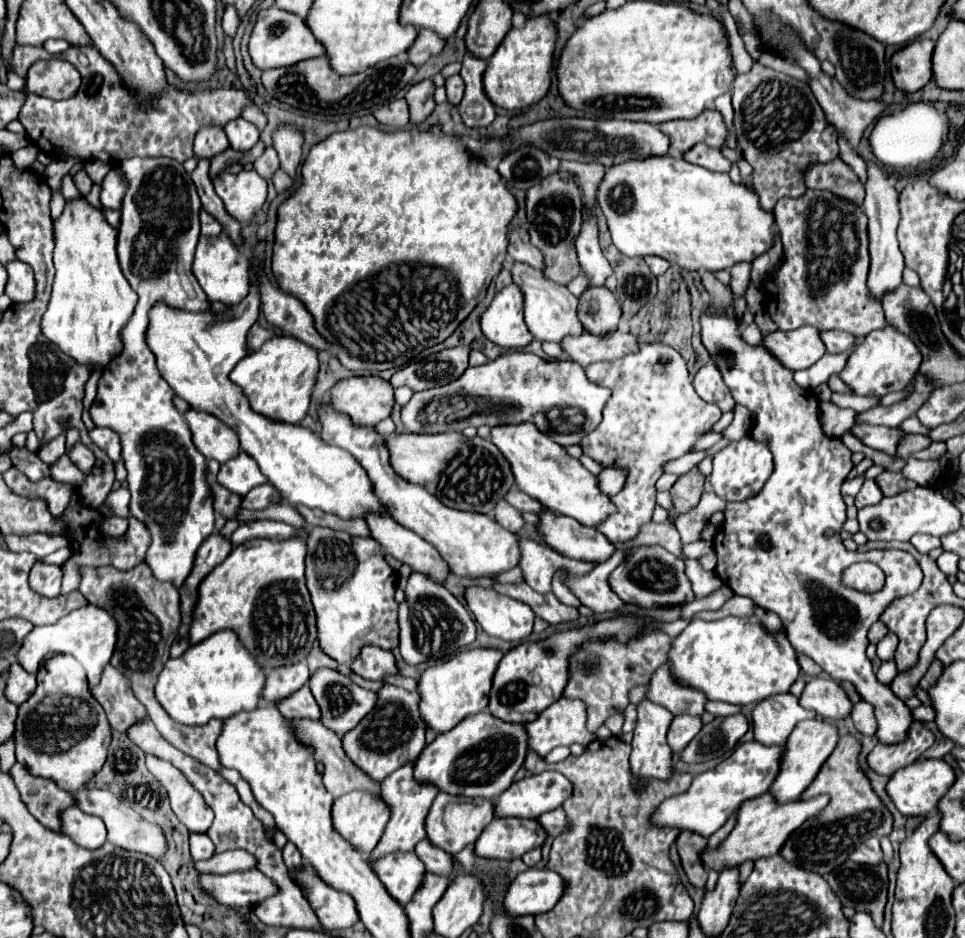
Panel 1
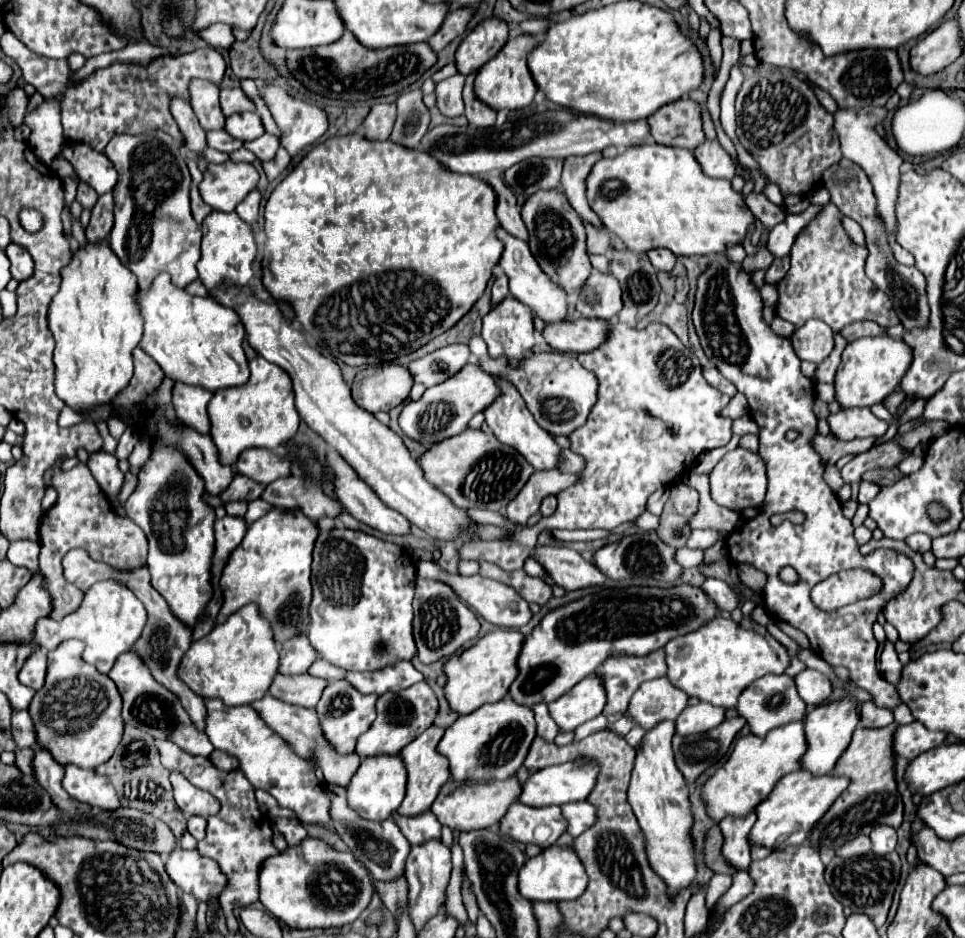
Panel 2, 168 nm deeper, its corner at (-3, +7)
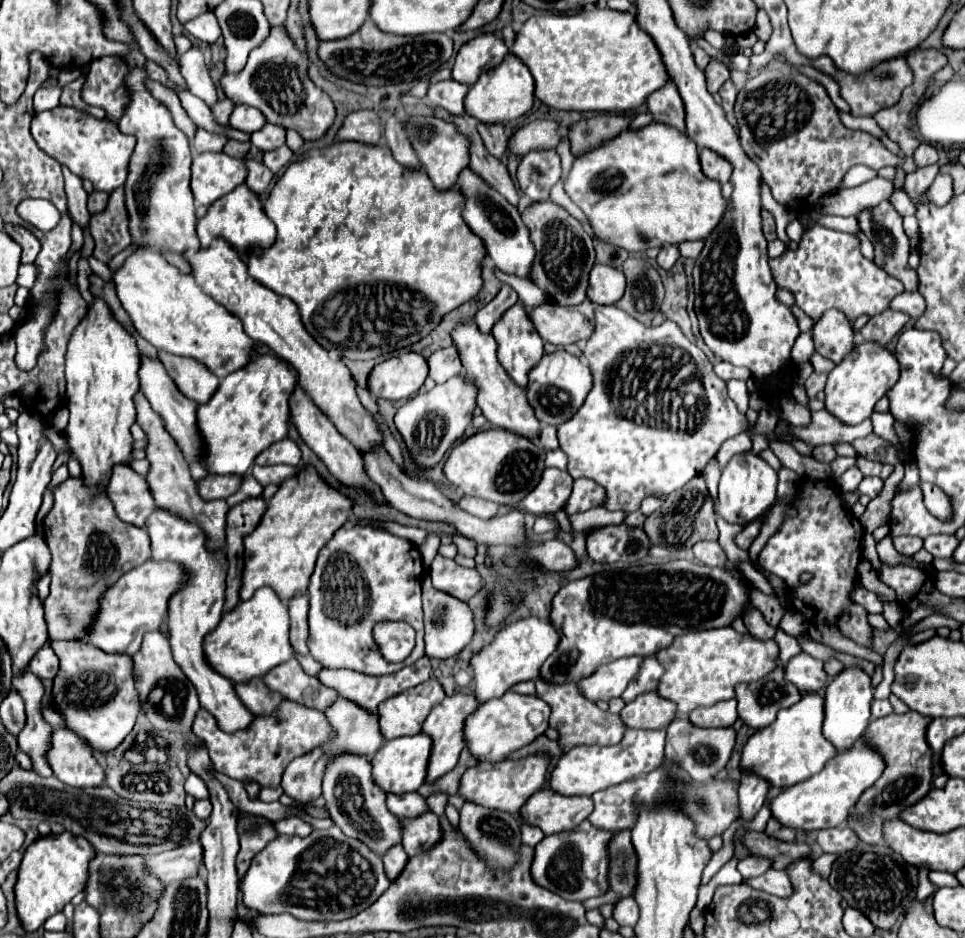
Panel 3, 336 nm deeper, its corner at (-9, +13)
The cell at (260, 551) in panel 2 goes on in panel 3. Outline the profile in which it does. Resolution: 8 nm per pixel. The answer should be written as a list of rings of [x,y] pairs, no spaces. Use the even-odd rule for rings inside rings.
[[[311,464],[303,466],[293,480],[285,480],[269,500],[261,524],[243,540],[245,568],[241,600],[249,600],[261,586],[271,586],[283,602],[307,592],[319,550],[349,520],[351,510],[353,498],[327,484]]]

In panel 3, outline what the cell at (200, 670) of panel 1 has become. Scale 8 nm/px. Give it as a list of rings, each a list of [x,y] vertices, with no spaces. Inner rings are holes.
[[[259,588],[251,600],[239,602],[221,618],[219,626],[205,636],[205,656],[209,664],[231,682],[247,682],[251,678],[265,676],[265,672],[293,656],[293,648],[289,644],[287,604],[281,602],[273,588]]]

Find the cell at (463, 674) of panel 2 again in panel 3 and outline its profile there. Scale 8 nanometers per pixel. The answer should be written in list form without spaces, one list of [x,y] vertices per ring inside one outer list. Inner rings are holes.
[[[529,616],[501,628],[495,640],[471,658],[471,668],[475,672],[473,692],[477,700],[487,702],[489,698],[503,696],[517,682],[537,680],[541,664],[557,650],[559,640],[559,632],[549,618]]]

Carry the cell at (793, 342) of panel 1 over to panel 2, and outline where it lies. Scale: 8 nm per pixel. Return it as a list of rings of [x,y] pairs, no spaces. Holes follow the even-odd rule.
[[[807,320],[791,334],[791,344],[799,360],[821,364],[833,350],[833,330],[821,320]]]

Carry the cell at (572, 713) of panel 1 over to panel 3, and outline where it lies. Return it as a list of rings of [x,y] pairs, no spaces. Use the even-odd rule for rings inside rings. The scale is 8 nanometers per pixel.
[[[629,656],[615,660],[611,664],[603,664],[601,668],[597,668],[597,672],[593,672],[593,676],[581,680],[579,688],[585,694],[585,698],[591,702],[599,700],[607,702],[611,698],[617,698],[625,692],[627,684],[639,672],[641,660],[643,656]]]

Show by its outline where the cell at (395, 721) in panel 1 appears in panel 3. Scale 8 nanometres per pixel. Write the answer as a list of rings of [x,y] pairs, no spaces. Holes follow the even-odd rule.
[[[431,678],[417,688],[405,690],[379,706],[379,726],[385,740],[413,736],[421,732],[421,726],[433,706],[443,702],[445,692],[441,684]]]

